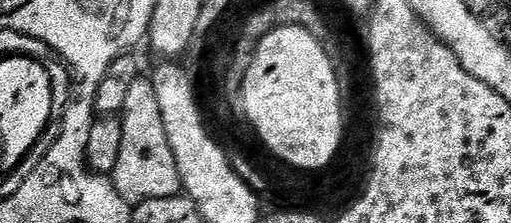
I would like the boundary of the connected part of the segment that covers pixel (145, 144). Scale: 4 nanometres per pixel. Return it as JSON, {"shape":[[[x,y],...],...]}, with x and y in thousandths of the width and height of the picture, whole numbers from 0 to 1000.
{"shape":[[[276,341],[252,395],[237,498],[237,700],[229,700],[229,753],[221,812],[229,861],[247,906],[270,915],[301,888],[341,888],[358,852],[358,812],[315,538],[315,466],[307,466],[307,413],[294,345]]]}

